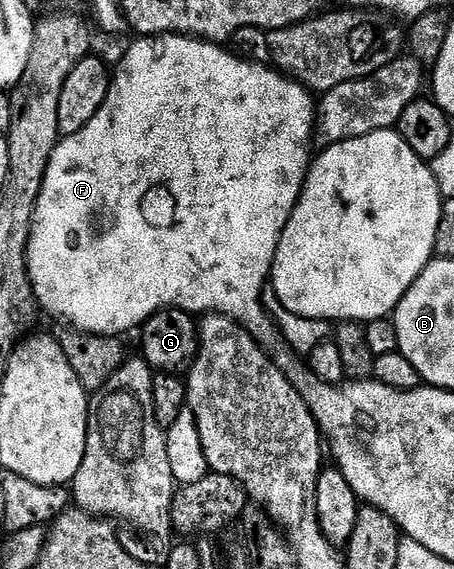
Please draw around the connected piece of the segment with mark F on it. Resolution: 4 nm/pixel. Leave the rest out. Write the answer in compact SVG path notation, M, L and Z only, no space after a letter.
M157 35L154 37L139 37L136 40L136 43L124 53L123 60L119 63L119 68L114 68L107 100L105 101L105 105L101 105L97 117L93 117L93 121L89 121L89 125L85 125L85 129L79 131L76 135L60 138L54 153L51 154L49 169L45 169L45 181L41 185L41 193L37 197L37 205L31 218L31 236L29 237L29 245L27 246L27 273L31 278L31 288L35 294L36 304L42 310L44 307L53 318L64 319L67 322L64 324L70 325L74 330L86 331L89 335L109 335L112 337L126 336L126 331L131 331L134 327L135 330L142 328L143 324L152 315L168 309L187 311L193 317L223 315L226 319L240 323L259 342L259 346L270 355L271 360L277 366L286 368L287 359L297 353L287 344L283 334L279 332L279 324L268 315L266 307L263 306L263 293L271 277L271 266L275 260L277 245L285 233L285 225L289 225L289 217L293 213L293 209L299 204L299 198L301 197L303 186L307 180L307 169L313 162L313 136L315 133L315 113L317 110L316 100L313 98L312 92L308 91L306 87L302 87L295 80L288 79L285 75L280 75L278 71L272 69L270 66L267 66L268 68L258 67L255 63L246 63L245 60L238 59L237 56L223 51L227 49L224 49L218 43L208 43L190 35Z

